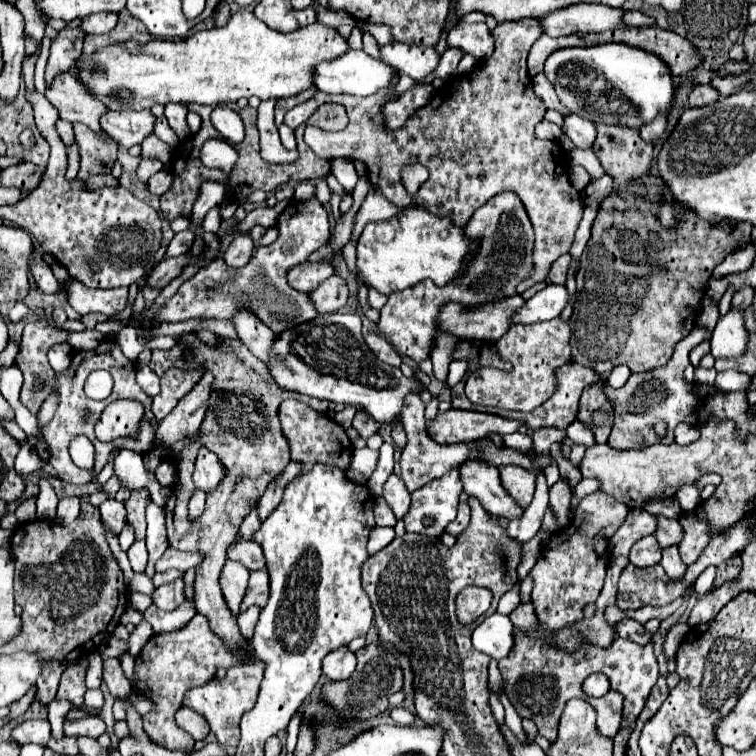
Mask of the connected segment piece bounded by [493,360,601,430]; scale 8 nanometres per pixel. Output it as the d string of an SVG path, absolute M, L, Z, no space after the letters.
M573 360L559 366L555 370L555 376L559 380L559 388L557 388L557 394L551 398L551 404L541 406L545 412L541 412L539 408L529 414L511 414L511 412L493 412L493 414L499 414L503 418L517 418L527 428L533 428L533 430L543 428L543 426L555 426L555 428L565 430L577 418L581 392L587 386L599 382L601 378L591 368L579 366Z

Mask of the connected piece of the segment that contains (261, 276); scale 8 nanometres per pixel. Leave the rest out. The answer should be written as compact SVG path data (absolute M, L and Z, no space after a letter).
M317 198L305 202L291 200L287 210L279 216L279 238L273 244L259 248L243 270L227 270L227 264L223 260L213 260L211 266L201 268L179 286L177 294L169 298L165 306L155 314L155 322L181 322L189 318L231 320L235 298L239 298L239 302L247 302L251 310L255 308L255 314L259 314L259 318L263 318L263 324L267 324L275 334L279 334L279 330L285 330L287 326L315 318L317 310L315 306L311 306L311 302L307 302L307 294L299 294L297 290L291 290L291 286L287 286L287 270L289 266L305 262L309 254L313 254L327 242L329 234L331 228L327 210Z

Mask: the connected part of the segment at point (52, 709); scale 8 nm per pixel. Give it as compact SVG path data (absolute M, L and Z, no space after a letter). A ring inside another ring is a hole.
M53 698L49 702L49 722L51 722L51 735L56 740L60 740L65 737L63 734L63 722L65 722L65 716L71 712L71 710L87 710L89 714L97 714L95 708L89 708L89 706L73 706L69 704L69 700L59 700L59 698Z

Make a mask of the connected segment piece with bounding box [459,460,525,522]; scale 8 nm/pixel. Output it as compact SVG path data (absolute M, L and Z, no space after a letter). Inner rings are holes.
M467 460L465 464L461 464L459 472L463 478L465 492L477 498L489 514L497 518L505 518L509 522L523 516L525 508L521 508L507 494L507 490L499 480L499 470L495 466L487 466L485 462L477 462L477 460Z

